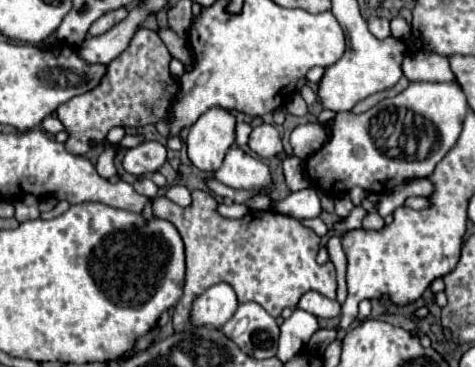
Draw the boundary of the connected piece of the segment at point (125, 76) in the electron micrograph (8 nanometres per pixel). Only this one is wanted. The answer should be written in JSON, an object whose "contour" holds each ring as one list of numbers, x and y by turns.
{"contour":[[135,31,129,47,107,65,107,73,95,89,77,95,57,107,59,121,65,125,69,135,65,149,73,155,85,155,95,149,91,147,91,141,101,147,109,129,117,125,137,129,159,121,169,123,173,119,169,109,179,93,179,81,169,73,169,61,171,53,155,31]]}

